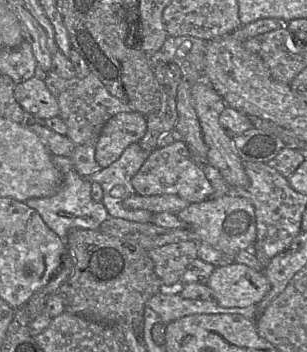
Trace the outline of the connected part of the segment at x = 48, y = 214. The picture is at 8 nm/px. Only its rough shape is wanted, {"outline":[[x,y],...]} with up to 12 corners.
{"outline":[[52,155],[60,190],[25,204],[62,240],[108,214],[70,157]]}

